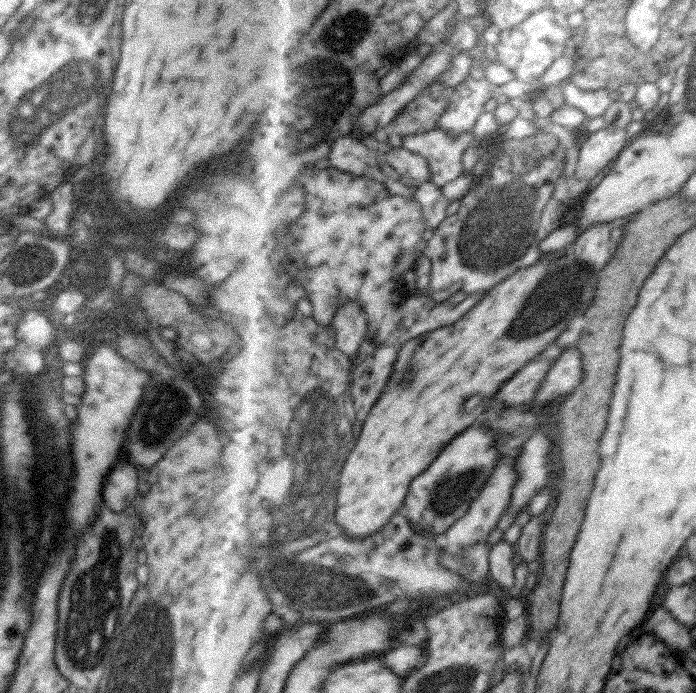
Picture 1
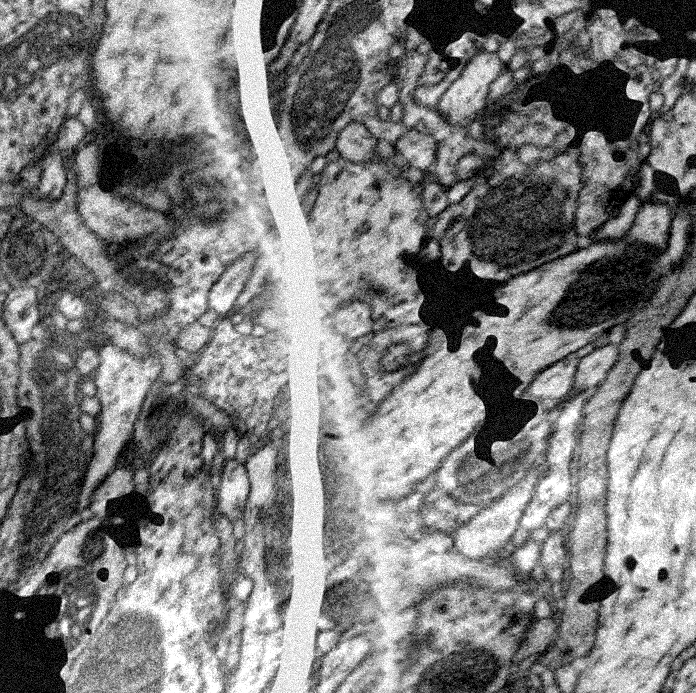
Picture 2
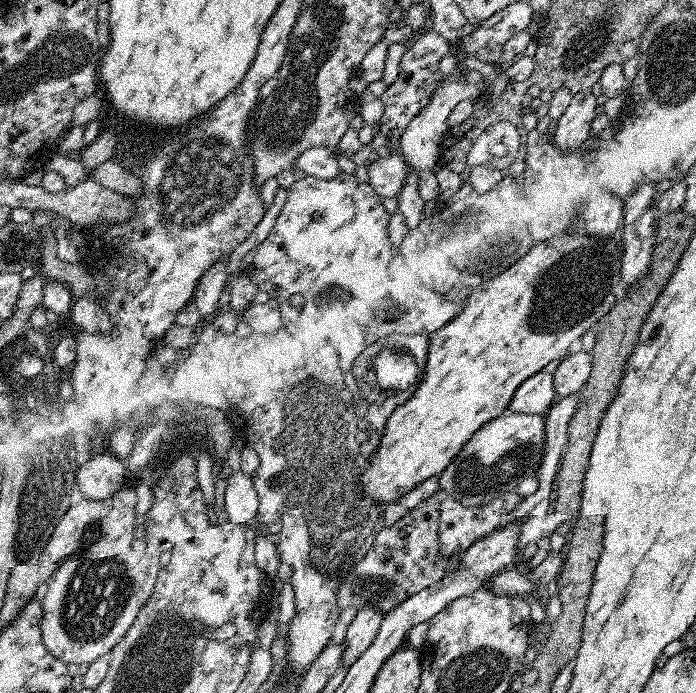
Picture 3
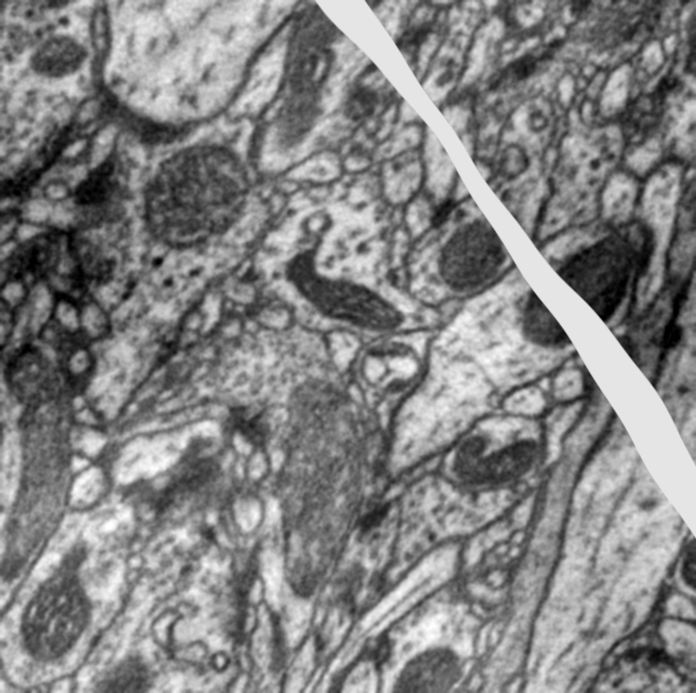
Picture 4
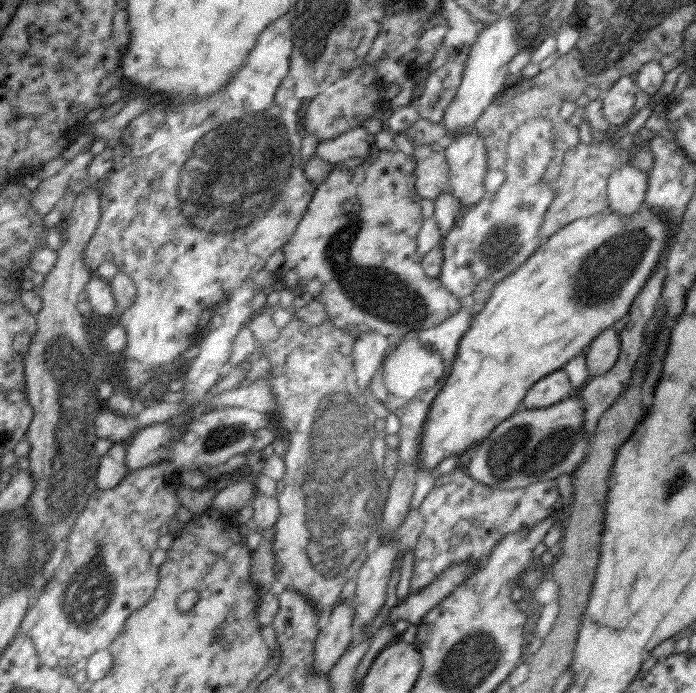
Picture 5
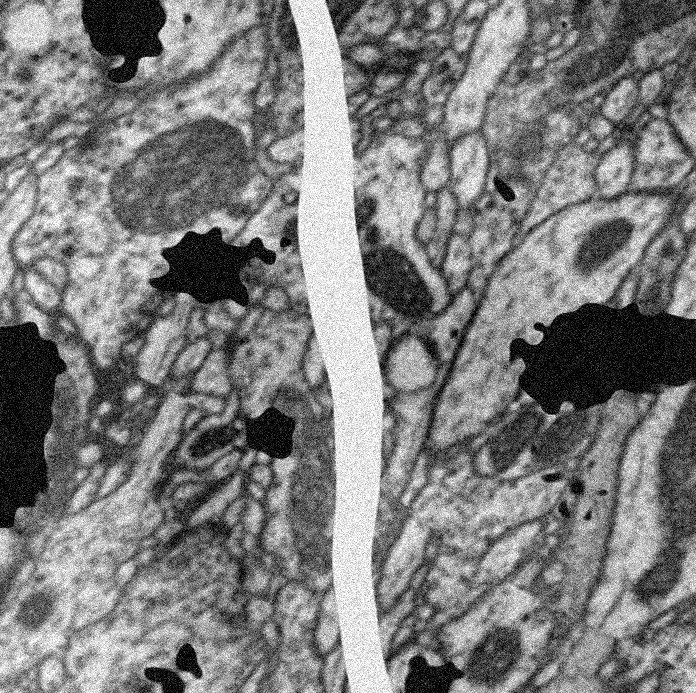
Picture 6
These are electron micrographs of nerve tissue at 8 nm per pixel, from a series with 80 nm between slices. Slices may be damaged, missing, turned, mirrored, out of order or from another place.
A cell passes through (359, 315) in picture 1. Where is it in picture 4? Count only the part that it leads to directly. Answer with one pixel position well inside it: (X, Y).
(345, 345)

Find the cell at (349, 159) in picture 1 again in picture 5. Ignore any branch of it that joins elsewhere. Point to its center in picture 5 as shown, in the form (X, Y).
(355, 144)

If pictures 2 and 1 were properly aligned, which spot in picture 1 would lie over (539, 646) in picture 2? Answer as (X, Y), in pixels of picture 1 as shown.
(515, 644)

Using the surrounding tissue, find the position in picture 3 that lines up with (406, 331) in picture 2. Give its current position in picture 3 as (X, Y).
(398, 342)

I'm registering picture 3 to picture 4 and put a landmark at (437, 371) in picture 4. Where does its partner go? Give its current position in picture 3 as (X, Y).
(440, 375)

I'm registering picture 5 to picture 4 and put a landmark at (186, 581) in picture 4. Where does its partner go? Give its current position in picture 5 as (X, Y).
(209, 563)

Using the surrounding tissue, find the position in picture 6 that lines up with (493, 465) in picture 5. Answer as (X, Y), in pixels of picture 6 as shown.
(493, 461)

